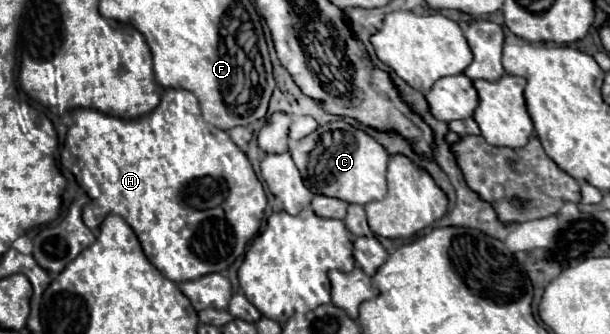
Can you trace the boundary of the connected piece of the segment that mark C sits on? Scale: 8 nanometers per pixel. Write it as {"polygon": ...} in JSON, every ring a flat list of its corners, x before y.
{"polygon":[[341,119,319,125,317,131,299,139,299,143,289,149,289,153,307,189,315,195,327,195,343,199,347,203,365,205,371,201,381,201,387,193,387,151,365,131,351,127]]}

